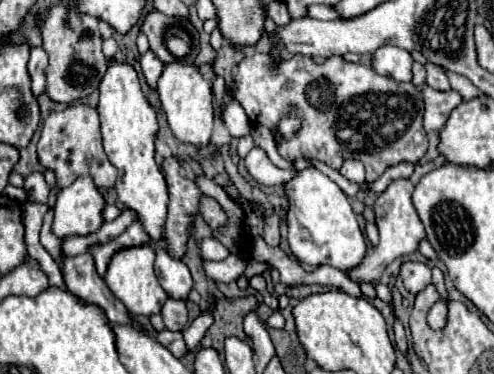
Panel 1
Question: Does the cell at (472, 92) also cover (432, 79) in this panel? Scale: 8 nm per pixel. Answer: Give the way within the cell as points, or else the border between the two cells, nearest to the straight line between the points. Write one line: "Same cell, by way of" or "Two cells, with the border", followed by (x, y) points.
Two cells, with the border (439, 66), (439, 68), (442, 69), (442, 71), (444, 71), (444, 73), (448, 76), (451, 85), (451, 90)

